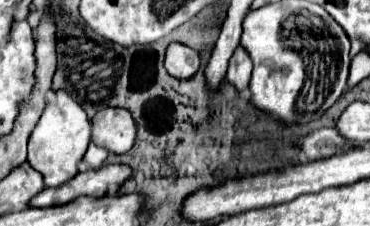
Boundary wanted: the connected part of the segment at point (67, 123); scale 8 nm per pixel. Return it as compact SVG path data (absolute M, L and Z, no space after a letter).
M57 91L55 103L45 107L37 127L31 133L27 163L43 175L47 187L59 187L79 173L79 161L87 151L89 139L91 131L83 107L67 91Z

